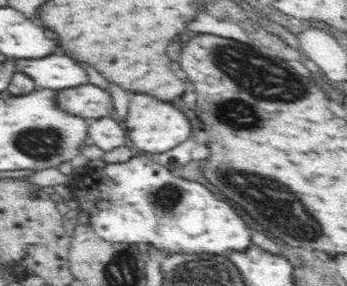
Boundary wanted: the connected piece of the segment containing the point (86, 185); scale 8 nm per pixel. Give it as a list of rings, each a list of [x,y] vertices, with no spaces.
[[[135,152],[127,162],[107,163],[100,170],[85,167],[68,185],[77,201],[80,211],[89,215],[91,228],[100,239],[109,243],[123,243],[135,246],[138,243],[152,244],[168,255],[175,253],[223,253],[243,251],[252,243],[251,228],[229,203],[219,201],[207,187],[186,178],[175,177],[157,160]]]

